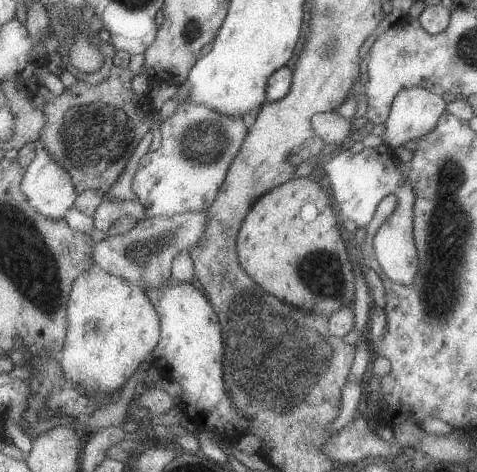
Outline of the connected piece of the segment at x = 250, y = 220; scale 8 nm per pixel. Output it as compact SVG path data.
M315 175L313 178L291 178L260 196L241 221L235 250L239 266L263 292L287 302L293 308L328 317L343 306L353 306L357 293L334 206L330 194L321 185Z

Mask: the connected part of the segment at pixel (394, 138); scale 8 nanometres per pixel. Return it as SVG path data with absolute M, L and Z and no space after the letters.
M404 88L395 94L391 103L387 120L384 122L385 132L381 136L384 146L389 149L397 146L405 146L407 140L417 140L431 132L439 120L439 116L445 113L445 102L439 95L432 94L428 90L421 88Z

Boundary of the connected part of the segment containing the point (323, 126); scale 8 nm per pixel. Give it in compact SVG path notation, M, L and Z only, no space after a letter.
M336 111L314 114L310 122L311 128L324 144L333 145L336 149L339 149L353 128L351 119L339 116Z

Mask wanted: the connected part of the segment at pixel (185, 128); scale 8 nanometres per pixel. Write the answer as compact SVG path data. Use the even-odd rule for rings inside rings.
M181 102L179 106L176 106L175 112L169 118L165 118L158 128L159 136L161 136L159 147L141 156L131 181L131 190L139 204L143 206L146 218L171 216L183 214L183 212L206 212L215 200L229 165L245 138L247 127L248 123L239 116L223 116L203 104Z

